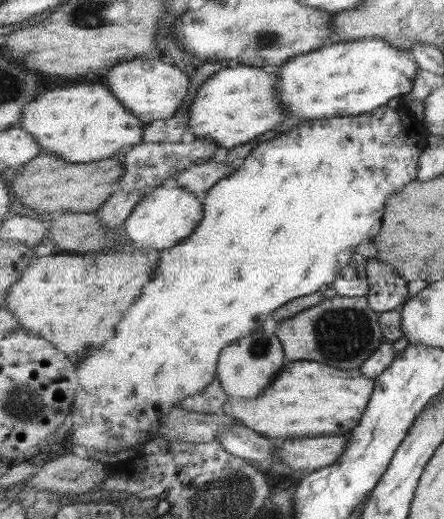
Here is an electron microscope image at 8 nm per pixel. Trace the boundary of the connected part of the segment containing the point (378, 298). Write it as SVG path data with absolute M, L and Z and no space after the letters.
M376 257L369 258L365 273L369 283L369 304L379 315L398 309L411 297L408 281L398 277L392 265L380 263Z

